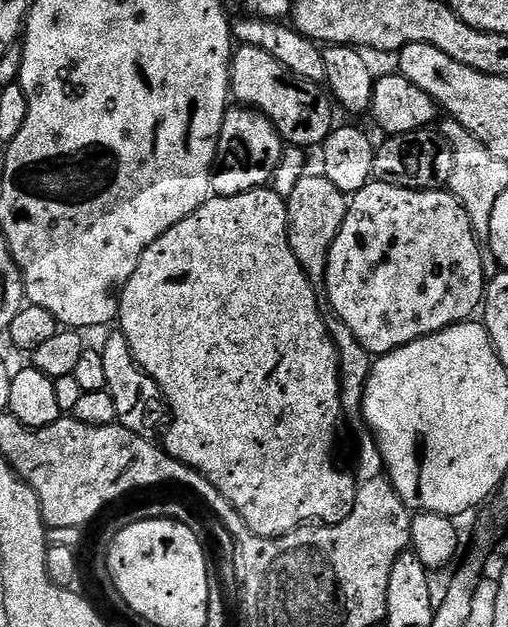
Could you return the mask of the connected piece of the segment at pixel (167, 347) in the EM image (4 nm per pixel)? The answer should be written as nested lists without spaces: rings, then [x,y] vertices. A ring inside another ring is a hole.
[[[260,189],[257,191],[246,191],[233,197],[208,198],[207,202],[202,203],[189,217],[185,217],[177,225],[170,227],[161,238],[153,241],[153,245],[149,245],[149,249],[145,249],[145,253],[133,273],[133,277],[129,277],[129,281],[123,286],[119,297],[118,330],[122,331],[124,337],[129,341],[129,349],[133,353],[137,365],[141,365],[143,372],[149,377],[153,377],[153,381],[157,381],[166,406],[169,408],[170,419],[172,415],[171,428],[168,429],[167,436],[165,436],[165,431],[165,434],[162,436],[162,439],[164,439],[161,439],[163,450],[177,462],[191,467],[198,475],[204,475],[223,494],[224,499],[235,506],[237,513],[241,513],[241,517],[245,521],[247,528],[251,530],[251,534],[260,535],[263,539],[276,539],[282,535],[289,534],[290,531],[298,531],[304,525],[340,523],[349,517],[349,513],[353,513],[353,505],[355,504],[356,482],[354,474],[347,472],[346,475],[341,468],[335,467],[334,461],[331,460],[331,450],[335,447],[335,430],[339,427],[339,419],[342,420],[344,418],[343,382],[339,379],[339,350],[331,336],[328,320],[326,318],[323,320],[323,311],[319,308],[319,299],[315,296],[315,291],[317,291],[316,284],[311,282],[311,276],[305,273],[301,261],[297,261],[297,257],[289,245],[289,237],[287,236],[287,200],[282,199],[274,189]]]

